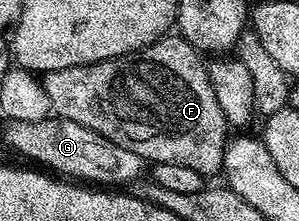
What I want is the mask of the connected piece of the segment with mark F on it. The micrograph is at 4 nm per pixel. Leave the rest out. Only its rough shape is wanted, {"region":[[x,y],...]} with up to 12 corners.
{"region":[[164,35],[49,71],[54,116],[144,162],[223,168],[199,50]]}

